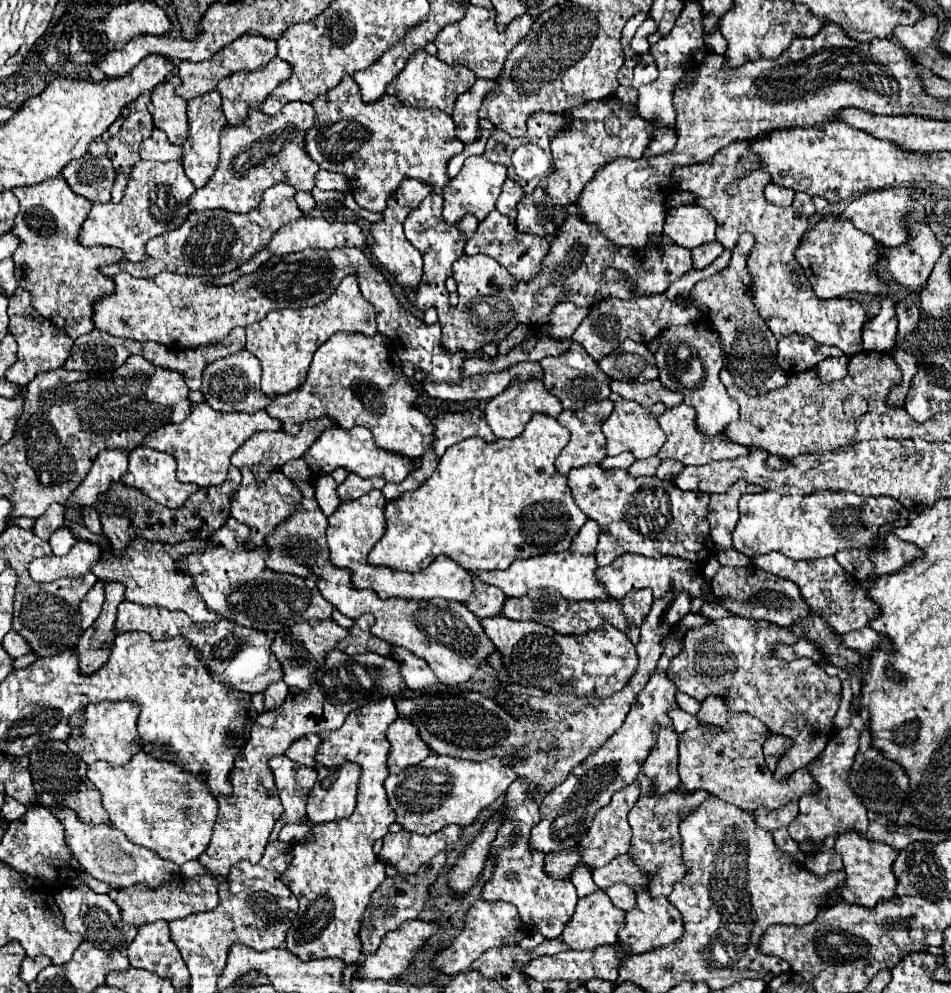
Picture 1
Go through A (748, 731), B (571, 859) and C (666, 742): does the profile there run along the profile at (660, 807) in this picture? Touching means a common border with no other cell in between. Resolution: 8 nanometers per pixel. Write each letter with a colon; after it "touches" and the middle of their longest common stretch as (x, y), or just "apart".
A: touches (701, 789)
B: apart
C: touches (663, 792)

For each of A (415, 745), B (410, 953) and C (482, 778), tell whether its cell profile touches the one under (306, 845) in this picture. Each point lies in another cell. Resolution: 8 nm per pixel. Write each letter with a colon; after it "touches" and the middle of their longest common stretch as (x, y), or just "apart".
A: touches (389, 745)
B: touches (359, 965)
C: touches (387, 798)

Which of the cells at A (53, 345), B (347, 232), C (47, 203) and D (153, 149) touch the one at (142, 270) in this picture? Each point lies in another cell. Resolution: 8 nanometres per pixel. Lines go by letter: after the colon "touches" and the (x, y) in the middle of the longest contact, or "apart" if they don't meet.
A: apart
B: touches (279, 228)
C: touches (108, 263)
D: apart

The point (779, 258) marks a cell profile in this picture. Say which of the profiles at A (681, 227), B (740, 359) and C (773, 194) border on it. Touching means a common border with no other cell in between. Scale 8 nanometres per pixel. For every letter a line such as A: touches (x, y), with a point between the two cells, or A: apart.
A: touches (711, 215)
B: touches (753, 282)
C: touches (771, 202)

